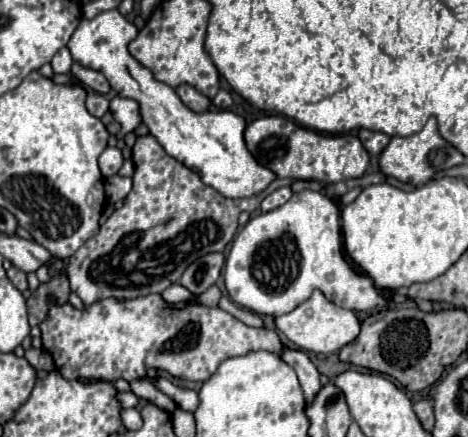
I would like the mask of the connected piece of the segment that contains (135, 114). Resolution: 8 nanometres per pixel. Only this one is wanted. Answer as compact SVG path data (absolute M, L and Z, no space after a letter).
M115 96L115 98L111 100L111 114L113 114L113 118L121 124L121 132L123 132L123 134L135 130L137 124L141 122L139 106L137 106L135 100L129 100L129 98Z

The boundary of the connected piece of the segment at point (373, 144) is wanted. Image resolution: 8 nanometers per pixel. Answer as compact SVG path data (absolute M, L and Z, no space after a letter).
M361 128L359 132L357 132L357 136L359 136L359 140L363 142L363 146L369 150L369 154L373 154L373 156L377 156L385 146L387 146L387 142L391 140L387 134L383 134L383 132L373 132L373 130L365 130L365 128Z

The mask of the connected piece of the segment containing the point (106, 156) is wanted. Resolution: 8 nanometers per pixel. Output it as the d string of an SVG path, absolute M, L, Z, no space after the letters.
M105 148L103 154L99 156L99 168L105 178L115 176L119 172L121 164L123 164L123 156L121 156L119 148Z

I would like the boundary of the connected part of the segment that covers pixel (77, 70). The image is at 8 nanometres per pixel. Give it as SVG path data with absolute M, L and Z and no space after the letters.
M75 62L75 64L73 64L71 74L73 74L73 76L75 76L83 86L87 86L87 88L89 88L89 90L93 90L93 92L107 94L107 92L111 90L111 86L109 86L107 78L105 78L101 72L91 70L91 68L85 68L85 66L81 66L79 62Z

